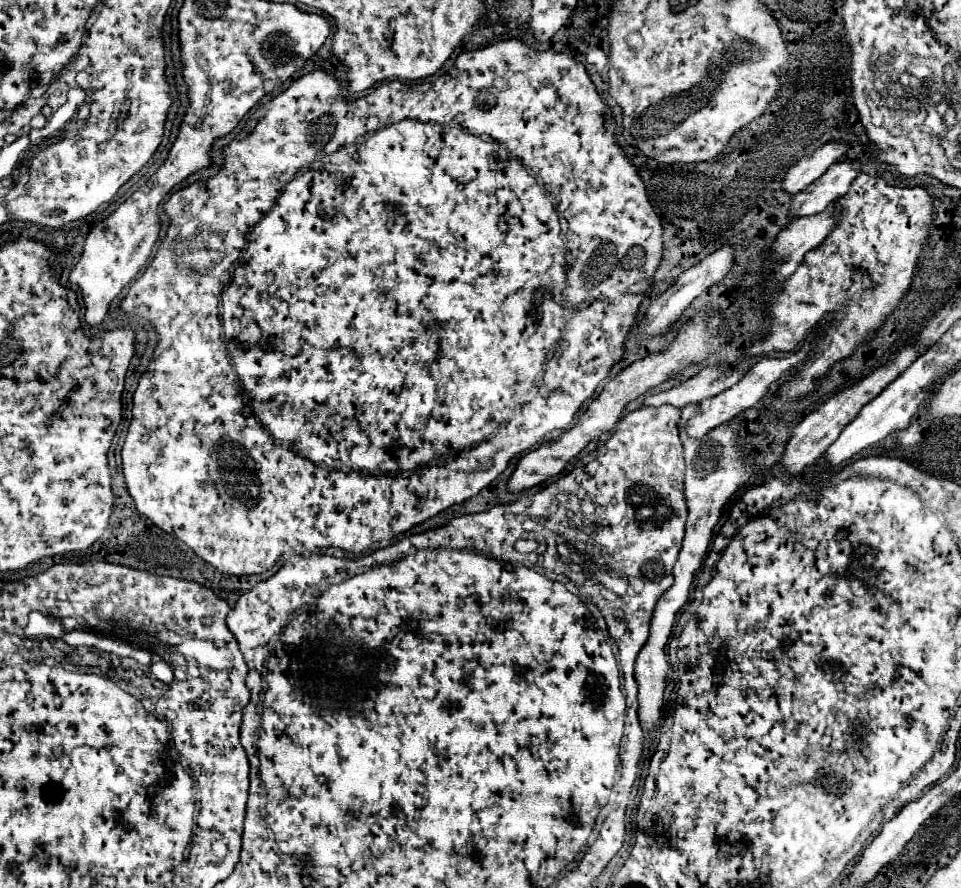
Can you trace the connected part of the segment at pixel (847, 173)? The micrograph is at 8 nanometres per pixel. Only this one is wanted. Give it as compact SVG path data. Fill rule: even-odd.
M845 160L831 166L811 186L795 194L791 204L791 216L811 216L823 212L833 200L847 194L851 182L859 176L859 162Z

